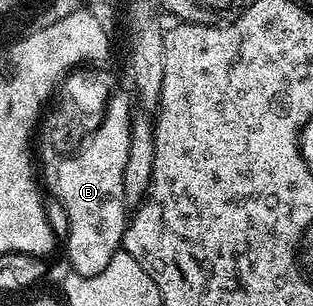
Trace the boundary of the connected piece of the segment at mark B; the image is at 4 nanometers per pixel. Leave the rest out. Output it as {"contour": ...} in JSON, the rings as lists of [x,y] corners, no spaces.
{"contour":[[[119,91],[112,95],[107,102],[105,122],[102,123],[99,136],[88,145],[88,150],[79,160],[72,160],[71,164],[59,168],[57,200],[63,203],[63,212],[67,215],[67,260],[71,263],[70,271],[81,276],[101,274],[101,270],[109,266],[109,258],[120,251],[123,231],[129,223],[129,205],[123,198],[133,111],[133,100],[128,96]]]}

